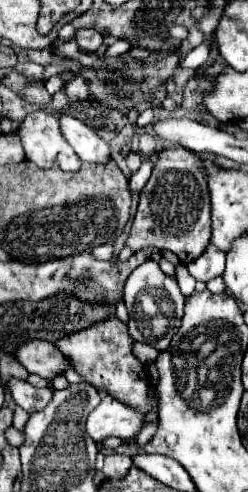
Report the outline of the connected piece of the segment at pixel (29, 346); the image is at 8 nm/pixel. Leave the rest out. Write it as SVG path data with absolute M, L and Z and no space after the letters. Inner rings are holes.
M30 341L18 347L16 359L28 369L28 373L36 373L48 381L56 375L64 375L72 365L70 359L52 343L48 341Z

